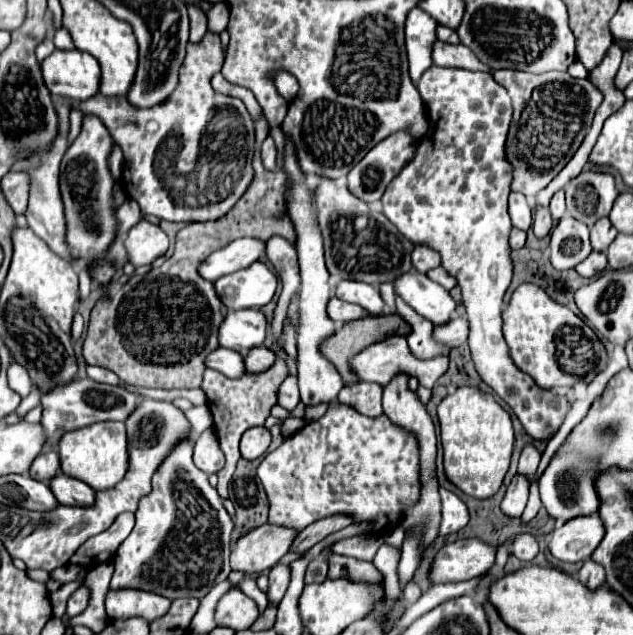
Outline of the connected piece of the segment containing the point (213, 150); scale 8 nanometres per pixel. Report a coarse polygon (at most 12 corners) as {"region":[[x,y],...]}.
{"region":[[217,34],[187,44],[169,100],[97,92],[143,214],[217,220],[253,180],[245,104],[217,94]]}

